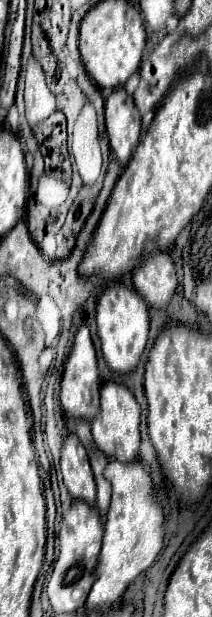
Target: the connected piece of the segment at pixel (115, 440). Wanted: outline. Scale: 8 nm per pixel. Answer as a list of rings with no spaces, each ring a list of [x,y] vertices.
[[[104,383],[100,389],[100,411],[92,419],[92,437],[100,451],[108,457],[116,457],[120,461],[134,461],[138,459],[138,445],[140,445],[140,407],[134,395],[120,383]]]

